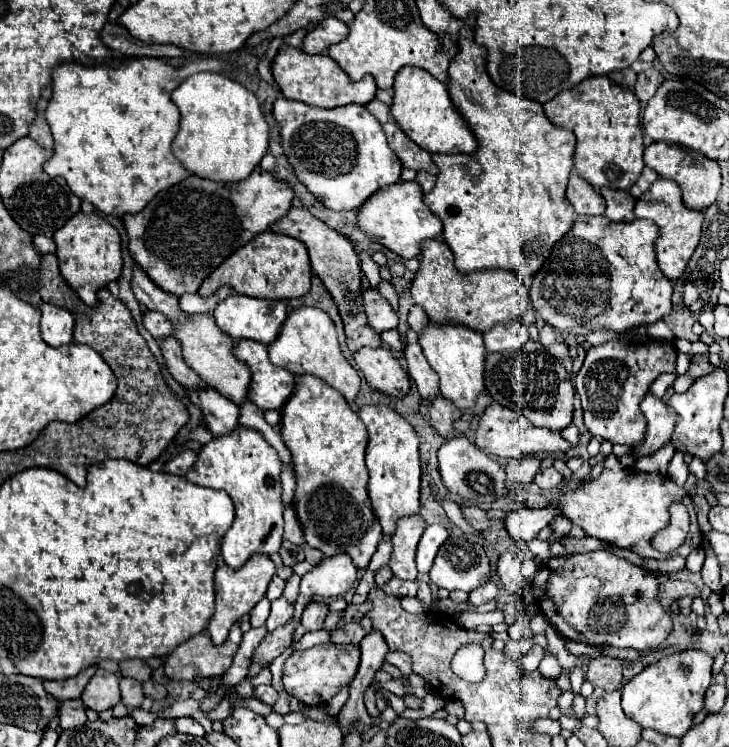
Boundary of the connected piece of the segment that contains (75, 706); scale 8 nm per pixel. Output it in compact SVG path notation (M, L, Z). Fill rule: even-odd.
M62 702L60 710L58 710L58 718L60 718L60 728L62 730L70 730L70 728L78 728L86 724L86 714L84 714L84 704L82 702Z

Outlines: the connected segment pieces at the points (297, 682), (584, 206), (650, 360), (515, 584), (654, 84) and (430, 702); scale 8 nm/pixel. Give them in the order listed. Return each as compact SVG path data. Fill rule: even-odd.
M322 644L312 646L308 650L296 650L284 664L282 684L284 690L296 696L302 704L308 706L322 706L326 704L342 686L348 686L356 676L360 662L360 648L358 646L336 646L336 644Z
M572 174L570 180L568 180L566 198L574 206L576 214L582 214L582 216L604 214L604 198L602 198L602 194L592 184L584 182L584 178L580 178L578 174Z
M608 340L600 346L594 346L586 352L580 372L574 376L576 392L584 408L586 428L612 444L636 446L644 438L646 418L640 410L650 384L676 368L676 348L666 340L648 340L648 342L624 342Z
M506 550L500 560L498 560L498 576L502 580L502 586L512 592L512 594L518 594L522 588L528 586L528 582L520 576L520 566L522 566L522 560L524 560L524 554L520 550L512 552L512 550Z
M648 68L648 70L640 72L638 80L636 80L636 86L634 86L634 92L636 92L638 100L642 104L646 104L656 94L656 90L662 82L664 82L664 78L662 78L660 70L656 70L656 68Z
M430 692L430 694L424 698L424 706L422 706L422 710L410 710L410 708L406 708L406 710L404 710L404 718L414 718L414 720L418 720L418 718L426 718L426 716L434 714L436 710L444 708L444 704L446 704L444 698L440 698L438 694Z

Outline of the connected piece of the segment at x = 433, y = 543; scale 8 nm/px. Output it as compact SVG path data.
M428 524L420 544L418 544L418 552L416 552L416 564L418 564L418 572L430 572L432 562L438 554L438 548L448 540L448 530L440 524Z

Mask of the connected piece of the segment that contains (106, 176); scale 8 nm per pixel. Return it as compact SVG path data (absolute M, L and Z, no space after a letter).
M158 58L116 60L108 66L80 66L64 64L52 72L52 100L46 110L46 118L54 136L54 156L44 164L50 176L62 176L70 190L84 202L90 202L98 212L124 216L140 212L158 192L182 182L190 172L172 154L172 140L178 132L180 114L170 94L188 76L198 72L230 72L232 64L220 58L196 58L184 64L172 66Z

